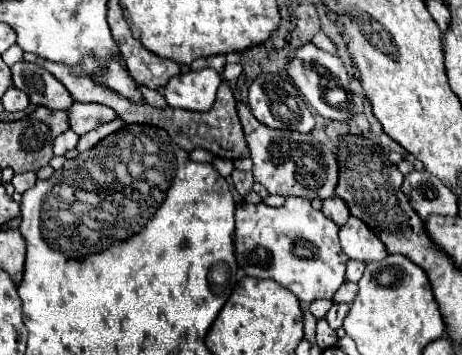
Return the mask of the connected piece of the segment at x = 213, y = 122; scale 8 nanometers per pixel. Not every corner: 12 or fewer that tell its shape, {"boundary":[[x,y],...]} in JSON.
{"boundary":[[45,67],[73,101],[107,105],[125,123],[161,127],[185,151],[243,159],[249,147],[233,91],[219,85],[207,113],[151,107]]}

